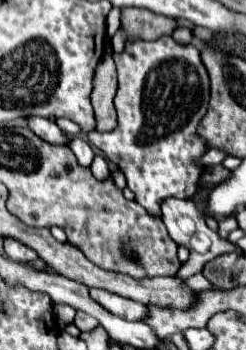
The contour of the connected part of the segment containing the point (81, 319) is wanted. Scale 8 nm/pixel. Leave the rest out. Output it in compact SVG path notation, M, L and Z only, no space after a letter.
M78 312L76 314L76 320L74 324L80 328L80 332L86 332L86 330L94 330L98 326L98 322L92 318L92 316L86 316L84 312Z

